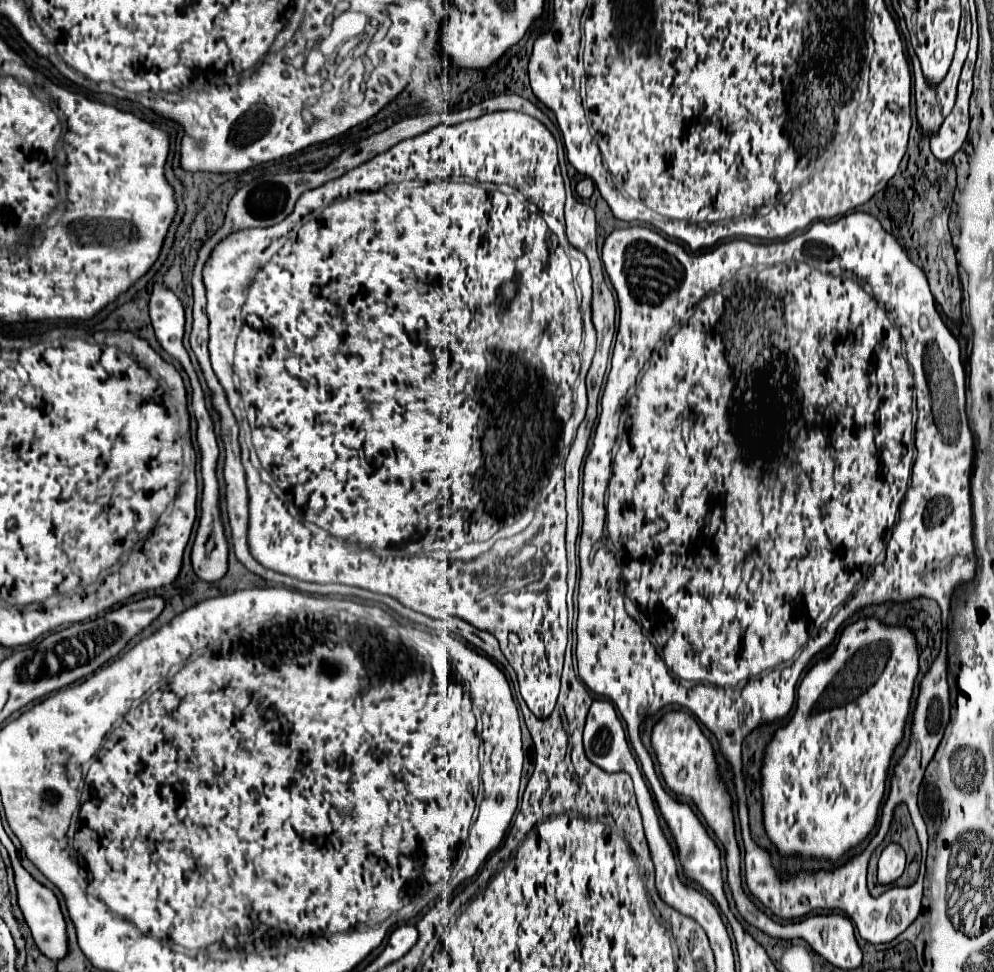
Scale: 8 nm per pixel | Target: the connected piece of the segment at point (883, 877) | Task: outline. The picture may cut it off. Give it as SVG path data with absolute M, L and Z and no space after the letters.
M890 844L882 850L878 860L878 882L880 884L892 884L896 878L902 876L906 864L904 850L898 844Z

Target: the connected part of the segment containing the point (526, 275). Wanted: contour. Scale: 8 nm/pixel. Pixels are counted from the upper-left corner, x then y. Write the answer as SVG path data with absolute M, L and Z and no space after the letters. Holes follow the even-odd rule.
M492 112L492 114L484 114L484 116L480 116L480 118L476 118L476 120L466 120L466 122L460 122L460 124L454 124L454 126L444 126L444 124L442 124L442 126L438 126L438 128L432 128L432 130L428 130L428 132L426 132L426 134L418 134L418 136L414 136L414 138L406 138L406 142L400 142L400 144L398 144L398 146L392 146L392 148L390 148L390 150L386 150L386 152L382 152L382 154L378 154L378 156L374 156L374 158L372 158L372 160L370 160L370 162L366 162L366 164L362 164L362 166L358 166L358 168L354 168L354 170L350 170L350 174L344 174L344 176L340 176L340 178L336 178L336 180L334 180L334 182L326 182L326 186L320 186L320 188L314 188L314 190L308 190L308 192L304 192L304 194L302 194L302 196L300 196L300 200L298 200L298 202L296 202L296 208L294 208L294 212L292 212L292 214L290 214L290 216L288 216L288 218L286 218L286 220L284 220L284 222L280 222L280 226L270 226L270 228L251 228L251 229L246 229L246 230L240 230L240 232L234 232L234 234L230 234L230 236L228 236L228 238L224 238L224 240L222 240L222 242L220 242L220 244L218 244L218 246L216 246L216 250L214 250L214 254L212 254L212 256L210 256L210 262L208 262L208 264L206 264L206 268L204 268L204 284L206 284L206 296L208 296L208 319L209 319L209 342L208 342L208 349L209 349L209 354L210 354L210 360L211 360L211 365L212 365L212 368L213 368L213 370L214 370L214 373L215 373L215 374L216 374L216 376L217 376L217 378L218 378L218 380L220 380L220 384L222 384L222 386L224 386L224 390L225 390L225 392L226 392L226 395L227 395L227 399L228 399L228 403L229 403L229 406L230 406L230 408L231 408L231 410L232 410L232 411L233 411L233 413L234 413L234 415L235 415L235 417L236 417L236 419L237 419L237 421L239 421L239 422L241 422L241 418L243 418L243 414L244 414L244 415L246 415L246 419L247 419L247 421L248 421L248 423L249 423L249 425L250 425L250 428L251 428L251 434L252 434L252 444L253 444L253 446L254 446L254 448L248 448L248 456L246 456L246 450L244 450L244 454L242 454L242 446L246 446L246 443L244 443L244 442L243 442L243 443L242 443L242 445L241 445L241 461L242 461L242 466L244 466L244 470L246 470L246 488L248 488L248 496L250 496L250 504L248 504L248 510L250 510L250 520L248 520L248 546L250 546L250 554L252 554L252 556L254 556L254 558L256 558L256 562L260 562L260 564L262 564L262 566L266 566L266 568L270 568L270 570L274 570L274 572L280 572L280 574L286 574L286 576L292 576L292 578L298 578L298 580L304 580L304 582L318 582L318 584L330 584L330 582L338 582L338 584L348 584L348 586L358 586L358 588L366 588L366 590L372 590L372 592L378 592L378 594L388 594L388 596L392 596L392 598L396 598L396 600L400 600L400 602L402 602L402 604L404 604L404 606L408 606L408 608L412 608L412 610L416 610L416 612L422 612L422 614L426 614L426 616L432 616L432 618L440 618L440 620L446 620L446 618L450 618L450 616L458 616L458 618L462 618L462 620L466 620L466 622L470 622L470 624L472 624L472 626L476 626L476 628L478 628L478 630L486 630L486 632L490 632L490 634L494 634L494 636L496 636L496 638L498 638L498 642L500 642L500 648L502 648L502 654L504 654L504 656L506 656L506 660L508 660L508 662L510 662L510 666L512 666L512 668L514 668L514 670L516 670L516 676L518 676L518 684L520 684L520 694L522 694L522 698L524 698L524 702L526 702L526 706L528 706L528 708L530 708L530 710L532 710L532 712L534 712L534 714L536 714L536 716L538 716L538 718L540 718L540 720L544 720L544 718L548 718L548 716L550 716L550 714L552 714L552 710L554 710L554 706L556 706L556 698L558 698L558 690L560 690L560 674L562 674L562 670L563 670L563 664L564 664L564 655L565 655L565 650L566 650L566 647L567 647L567 643L568 643L568 610L567 610L567 602L566 602L566 595L567 595L567 591L568 591L568 587L567 587L567 573L568 573L568 561L567 561L567 552L566 552L566 550L564 550L564 532L566 532L566 516L567 516L567 512L566 512L566 508L565 508L565 488L564 488L564 481L561 481L561 482L560 482L560 483L559 483L559 484L557 484L557 486L556 486L556 490L554 490L554 492L552 492L552 494L548 494L548 498L546 498L546 500L542 500L542 502L540 502L540 504L539 504L539 502L538 502L538 498L540 498L540 496L542 496L542 490L544 490L544 488L546 488L546 486L548 486L548 484L550 484L550 476L552 476L552 470L554 470L554 468L556 468L556 462L554 462L554 458L556 458L556 456L558 456L558 446L560 446L560 438L562 438L562 440L572 440L572 436L574 436L574 434L576 434L576 428L577 428L577 427L578 427L578 426L579 426L579 424L580 424L580 423L581 423L581 422L582 422L582 421L583 421L583 420L584 420L584 418L585 418L585 414L586 414L586 409L587 409L587 404L588 404L588 399L587 399L587 390L586 390L586 383L585 383L585 379L586 379L586 375L587 375L587 372L588 372L588 370L589 370L589 368L590 368L590 365L591 365L591 363L592 363L592 359L593 359L593 356L594 356L594 354L595 354L595 349L596 349L596 341L597 341L597 336L596 336L596 330L595 330L595 328L594 328L594 325L593 325L593 323L592 323L592 311L591 311L591 301L592 301L592 276L591 276L591 273L590 273L590 264L589 264L589 261L588 261L588 260L586 260L586 256L584 256L584 254L582 254L582 252L580 252L580 250L578 250L578 249L576 249L576 248L575 248L575 247L573 247L573 246L572 246L572 245L571 245L571 244L570 244L570 243L569 243L569 241L568 241L568 239L567 239L567 236L566 236L566 232L565 232L565 217L564 217L564 207L565 207L565 200L566 200L566 191L565 191L565 186L564 186L564 180L563 180L563 177L562 177L562 174L561 174L561 169L560 169L560 166L558 166L558 156L556 156L556 140L554 140L554 136L552 136L552 134L550 134L550 130L548 130L548 128L546 128L546 126L544 126L544 124L542 124L542 122L538 122L538 120L536 120L536 118L530 118L530 116L528 116L528 114L520 114L520 112ZM526 198L528 198L528 200L530 200L530 202L534 202L534 204L536 204L536 206L538 206L538 210L540 210L540 213L541 213L541 216L540 216L540 214L538 214L538 212L530 212L530 210L528 210L528 208L526 208L526 204L524 204L524 200L526 200ZM570 416L572 416L572 422L574 422L574 428L572 428L572 424L570 424L570 430L566 430L566 422L568 422L568 418L570 418ZM252 451L255 451L255 452L256 452L256 454L258 454L258 458L259 458L259 462L260 462L260 465L258 465L258 466L255 466L255 465L254 465L254 463L253 463L253 462L252 462L252 461L251 461L251 452L252 452ZM544 544L550 544L550 550L548 550L548 552L546 552L546 554L544 554L544 552L542 552L542 546L544 546ZM454 566L456 566L456 574L452 574L452 576L450 576L450 568L454 568Z

